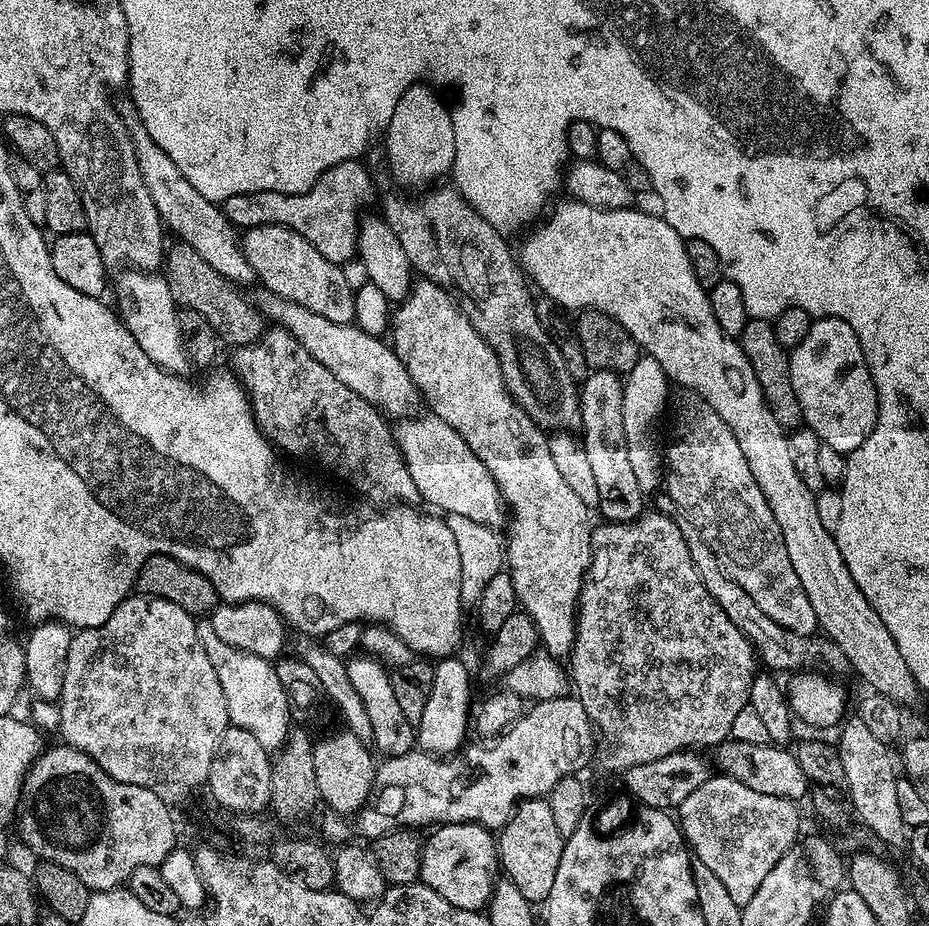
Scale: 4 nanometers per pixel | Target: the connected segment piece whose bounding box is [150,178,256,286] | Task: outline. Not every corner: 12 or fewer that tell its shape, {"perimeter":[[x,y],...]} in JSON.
{"perimeter":[[152,180],[163,226],[237,286],[250,256],[219,203],[190,182]]}

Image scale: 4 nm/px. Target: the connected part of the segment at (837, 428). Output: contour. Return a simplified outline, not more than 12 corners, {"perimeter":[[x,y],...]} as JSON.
{"perimeter":[[813,319],[791,349],[804,424],[825,449],[858,450],[878,394],[858,334]]}

